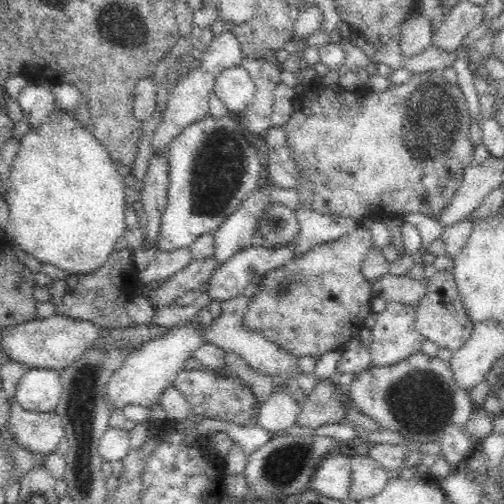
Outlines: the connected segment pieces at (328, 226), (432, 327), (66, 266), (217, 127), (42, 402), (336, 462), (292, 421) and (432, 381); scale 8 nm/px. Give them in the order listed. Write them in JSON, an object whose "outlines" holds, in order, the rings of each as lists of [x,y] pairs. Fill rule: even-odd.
{"outlines":[[[[300,202],[292,211],[296,215],[299,226],[296,257],[315,246],[338,240],[361,225],[361,222],[348,217],[330,217],[314,212]]],[[[437,272],[432,280],[425,282],[425,296],[414,307],[417,332],[424,341],[428,340],[436,344],[438,349],[446,349],[454,353],[468,342],[473,332],[473,325],[467,318],[457,292],[455,277],[452,273]]],[[[63,111],[59,117],[50,119],[51,121],[49,123],[44,123],[39,129],[30,127],[21,136],[21,147],[10,169],[8,185],[4,192],[4,197],[9,206],[9,219],[4,230],[12,236],[11,240],[14,244],[18,245],[21,250],[24,250],[26,254],[32,256],[41,265],[55,266],[58,270],[66,272],[70,277],[90,276],[90,274],[96,273],[96,270],[100,270],[108,262],[110,255],[116,251],[118,240],[124,239],[124,235],[126,234],[126,200],[124,199],[126,187],[124,187],[124,171],[108,155],[108,151],[104,149],[104,145],[80,121],[76,121],[71,112]]],[[[225,116],[208,117],[187,126],[169,144],[169,183],[166,208],[161,216],[156,252],[176,252],[188,248],[197,238],[213,233],[248,198],[264,178],[264,168],[256,155],[254,146],[244,131],[238,127],[237,118]]],[[[28,369],[19,380],[14,400],[27,412],[53,413],[61,392],[59,373],[52,369]]],[[[341,453],[327,456],[323,463],[318,465],[309,488],[326,498],[342,503],[351,498],[351,482],[351,457]]],[[[275,384],[272,394],[260,406],[258,424],[271,434],[285,433],[296,425],[300,414],[300,401],[290,392],[287,385]]],[[[418,353],[390,366],[370,367],[355,375],[346,392],[362,413],[383,428],[404,434],[414,446],[439,440],[442,456],[446,456],[454,469],[462,465],[474,450],[474,444],[478,444],[476,439],[462,431],[470,416],[478,410],[472,409],[468,391],[458,389],[452,381],[450,363],[440,358]]]]}

